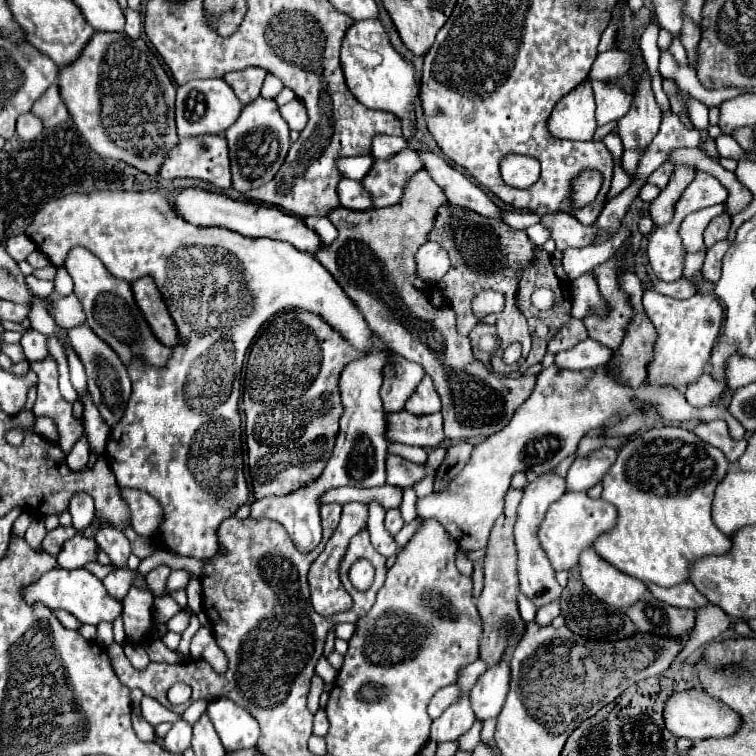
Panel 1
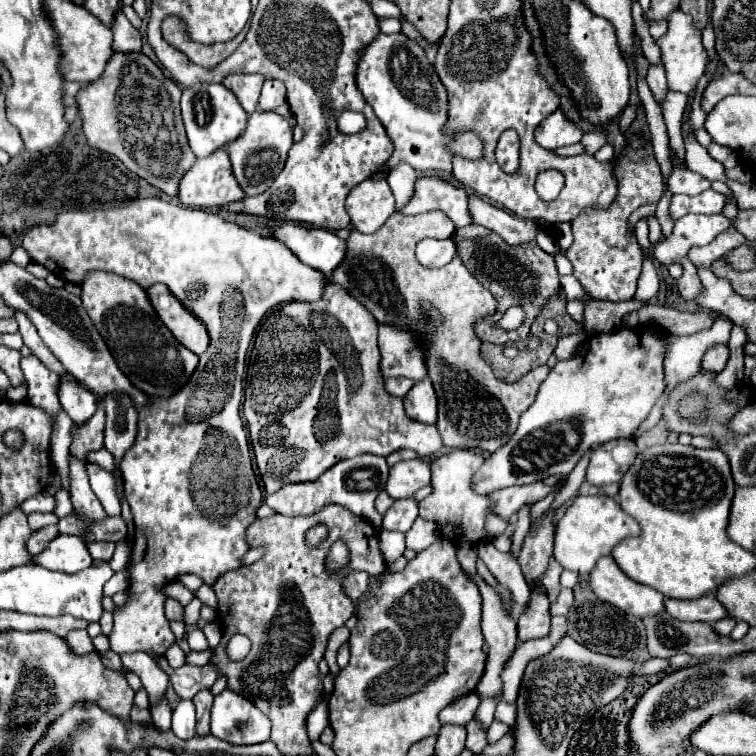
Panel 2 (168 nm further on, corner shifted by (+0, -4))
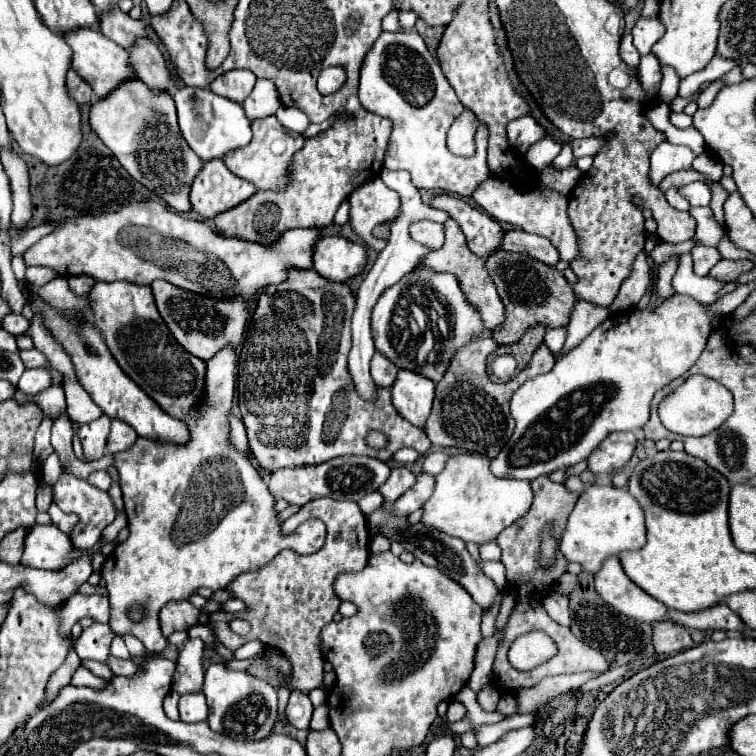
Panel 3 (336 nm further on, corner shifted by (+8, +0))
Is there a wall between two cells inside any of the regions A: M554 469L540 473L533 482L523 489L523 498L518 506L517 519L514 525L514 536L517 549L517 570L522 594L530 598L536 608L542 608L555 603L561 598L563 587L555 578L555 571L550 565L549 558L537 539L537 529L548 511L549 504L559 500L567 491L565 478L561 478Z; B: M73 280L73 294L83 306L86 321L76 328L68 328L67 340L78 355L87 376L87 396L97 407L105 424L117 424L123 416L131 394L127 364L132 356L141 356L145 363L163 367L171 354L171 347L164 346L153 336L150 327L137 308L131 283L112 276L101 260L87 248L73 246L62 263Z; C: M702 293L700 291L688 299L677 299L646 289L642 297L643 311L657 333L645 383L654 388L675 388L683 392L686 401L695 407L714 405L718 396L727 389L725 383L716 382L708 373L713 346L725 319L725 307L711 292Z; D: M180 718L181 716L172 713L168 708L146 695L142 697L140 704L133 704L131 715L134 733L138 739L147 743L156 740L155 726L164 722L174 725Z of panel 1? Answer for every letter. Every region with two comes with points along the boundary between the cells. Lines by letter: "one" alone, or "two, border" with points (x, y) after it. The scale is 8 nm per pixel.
A: one
B: two, border (85, 322), (114, 350), (115, 354), (126, 365)
C: two, border (707, 372), (691, 383), (683, 392)
D: two, border (140, 704), (141, 715), (153, 727)

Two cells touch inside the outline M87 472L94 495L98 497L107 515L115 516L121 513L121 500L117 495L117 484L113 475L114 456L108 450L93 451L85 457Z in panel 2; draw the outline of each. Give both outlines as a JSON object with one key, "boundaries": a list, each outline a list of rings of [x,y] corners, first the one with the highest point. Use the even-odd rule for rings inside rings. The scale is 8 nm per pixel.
{"boundaries":[[[[102,449],[100,451],[93,451],[87,453],[85,457],[88,463],[94,463],[100,468],[104,468],[104,470],[108,470],[108,472],[113,473],[114,468],[114,456],[108,452],[108,450]]],[[[87,463],[87,472],[94,495],[98,497],[107,515],[115,516],[121,513],[121,500],[117,495],[115,475],[100,468],[100,466]]]]}

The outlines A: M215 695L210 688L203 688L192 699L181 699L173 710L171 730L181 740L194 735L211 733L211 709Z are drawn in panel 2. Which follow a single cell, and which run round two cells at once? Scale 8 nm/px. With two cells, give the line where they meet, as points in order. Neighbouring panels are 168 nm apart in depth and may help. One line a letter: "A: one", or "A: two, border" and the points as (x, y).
A: two, border (192, 699), (196, 720), (196, 734)

